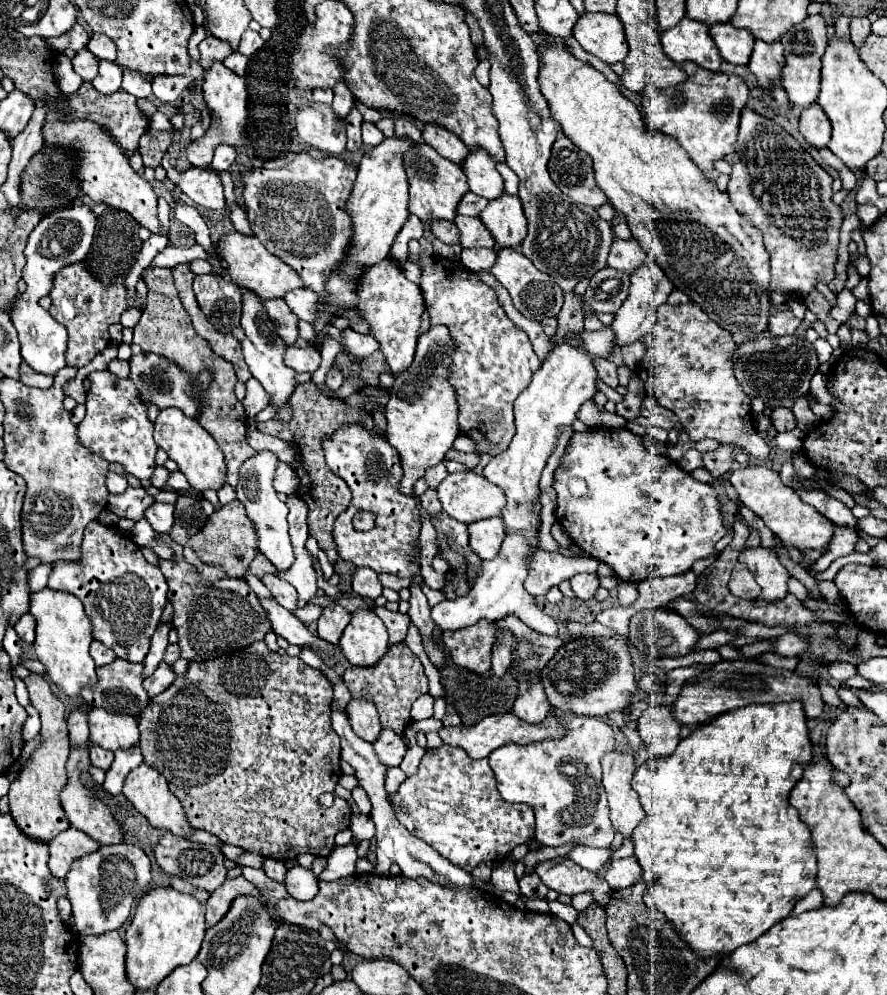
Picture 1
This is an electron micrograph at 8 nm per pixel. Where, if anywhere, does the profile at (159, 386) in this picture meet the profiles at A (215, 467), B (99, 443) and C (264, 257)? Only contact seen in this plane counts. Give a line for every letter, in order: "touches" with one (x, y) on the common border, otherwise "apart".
A: touches (179, 410)
B: touches (136, 392)
C: apart

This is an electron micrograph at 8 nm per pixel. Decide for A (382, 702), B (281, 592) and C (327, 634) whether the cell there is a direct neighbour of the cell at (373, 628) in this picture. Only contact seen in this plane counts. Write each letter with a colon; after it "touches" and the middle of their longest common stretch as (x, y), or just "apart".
A: touches (376, 664)
B: apart
C: touches (343, 629)

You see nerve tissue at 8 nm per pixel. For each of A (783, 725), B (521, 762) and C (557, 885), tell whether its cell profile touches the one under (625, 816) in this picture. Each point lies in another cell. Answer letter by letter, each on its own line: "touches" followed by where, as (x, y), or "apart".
A: touches (639, 801)
B: touches (605, 791)
C: apart

